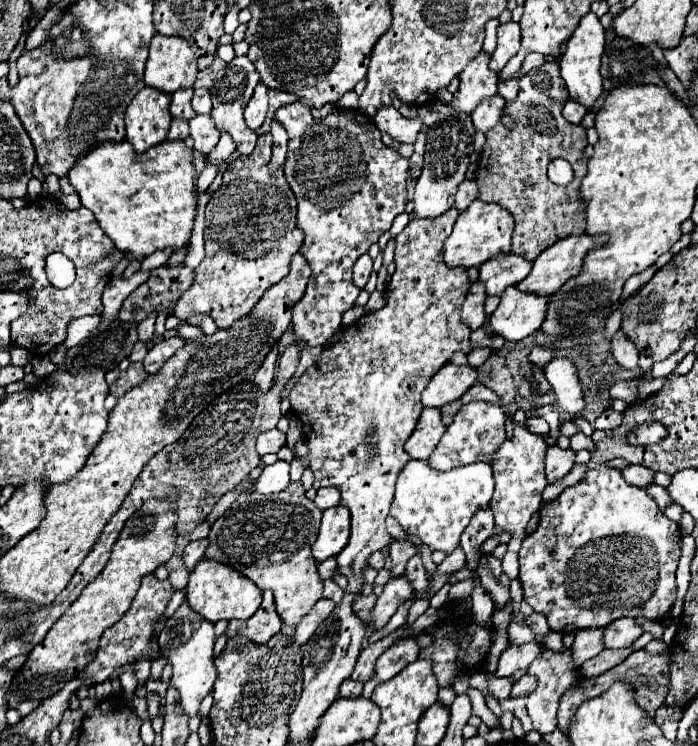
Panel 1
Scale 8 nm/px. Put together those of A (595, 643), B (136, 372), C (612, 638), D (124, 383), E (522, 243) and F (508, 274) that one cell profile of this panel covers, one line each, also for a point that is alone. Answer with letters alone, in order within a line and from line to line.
A
B D
C
E
F

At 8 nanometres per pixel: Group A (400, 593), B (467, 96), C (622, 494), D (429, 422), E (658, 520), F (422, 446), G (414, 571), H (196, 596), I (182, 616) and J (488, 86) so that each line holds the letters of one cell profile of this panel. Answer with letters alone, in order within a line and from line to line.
A
B J
C E
D F
G
H
I

